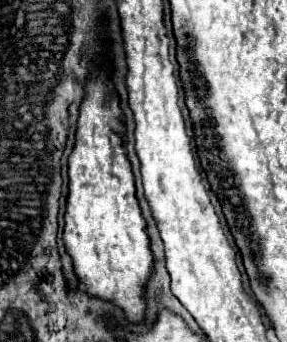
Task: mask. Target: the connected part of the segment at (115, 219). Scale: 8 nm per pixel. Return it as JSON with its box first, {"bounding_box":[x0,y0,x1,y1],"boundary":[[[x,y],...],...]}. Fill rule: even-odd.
{"bounding_box":[63,70,153,322],"boundary":[[[99,70],[87,84],[75,148],[69,156],[71,182],[63,240],[73,258],[79,282],[87,286],[87,292],[115,302],[127,312],[129,320],[141,322],[145,312],[143,290],[153,272],[153,254],[135,196],[135,178],[123,148],[123,138],[109,126],[113,120],[123,120],[123,112],[117,96],[111,92],[109,72]]]}

